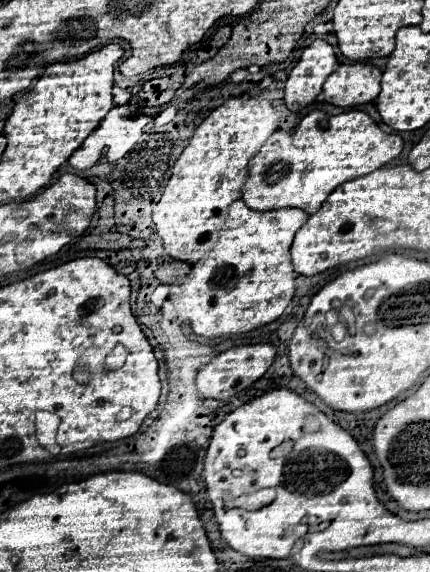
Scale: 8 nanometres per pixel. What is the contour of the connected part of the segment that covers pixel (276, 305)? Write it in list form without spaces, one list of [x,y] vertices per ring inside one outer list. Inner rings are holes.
[[[238,199],[230,205],[218,243],[202,261],[188,265],[172,259],[164,253],[158,235],[152,235],[146,241],[142,255],[150,261],[154,275],[162,283],[192,281],[194,291],[188,309],[194,313],[188,313],[188,319],[196,335],[218,337],[246,333],[278,319],[292,301],[296,291],[296,271],[290,259],[290,245],[296,231],[306,221],[308,213],[300,209],[276,209],[264,213],[246,207],[246,203]]]

